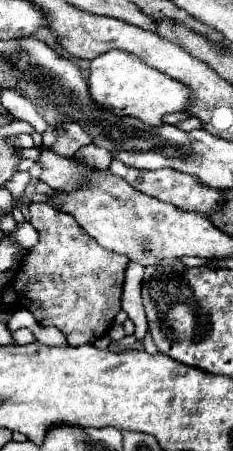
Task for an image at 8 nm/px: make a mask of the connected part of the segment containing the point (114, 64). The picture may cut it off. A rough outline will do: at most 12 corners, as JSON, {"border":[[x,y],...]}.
{"border":[[136,56],[90,62],[96,106],[152,126],[186,110],[188,86]]}

